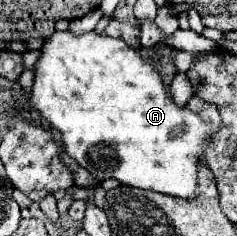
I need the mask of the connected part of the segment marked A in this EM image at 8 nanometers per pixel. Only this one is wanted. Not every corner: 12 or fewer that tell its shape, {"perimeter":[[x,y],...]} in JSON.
{"perimeter":[[56,30],[30,108],[96,180],[198,194],[208,122],[122,40]]}

